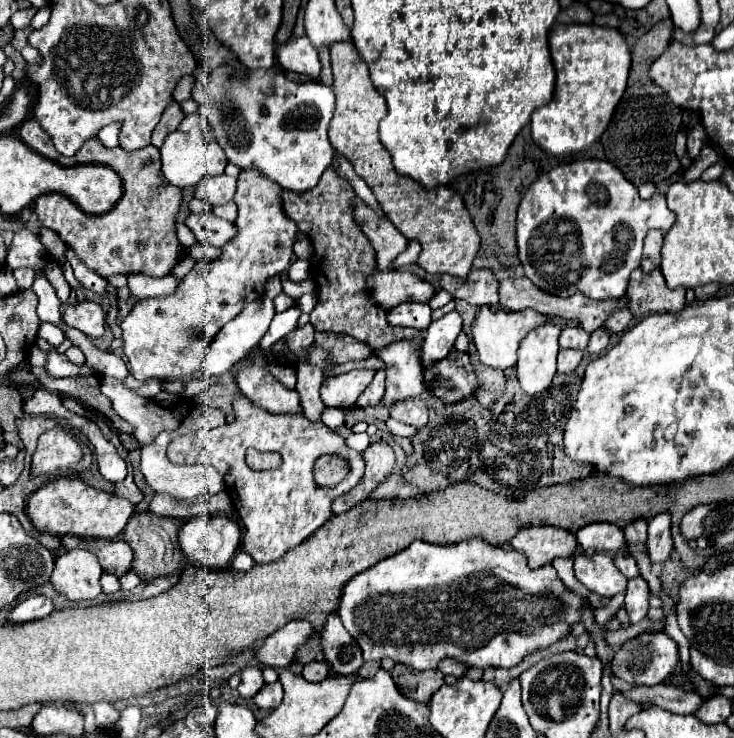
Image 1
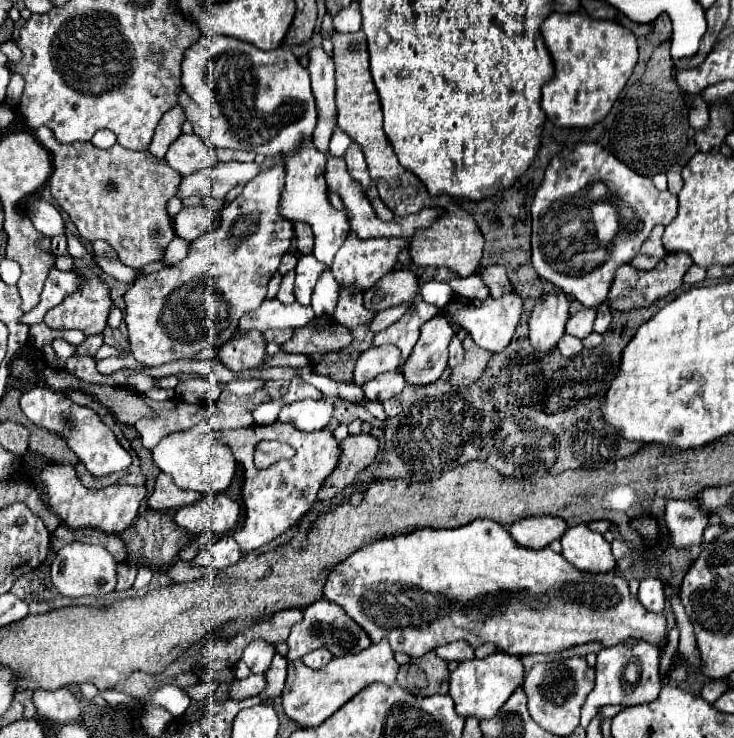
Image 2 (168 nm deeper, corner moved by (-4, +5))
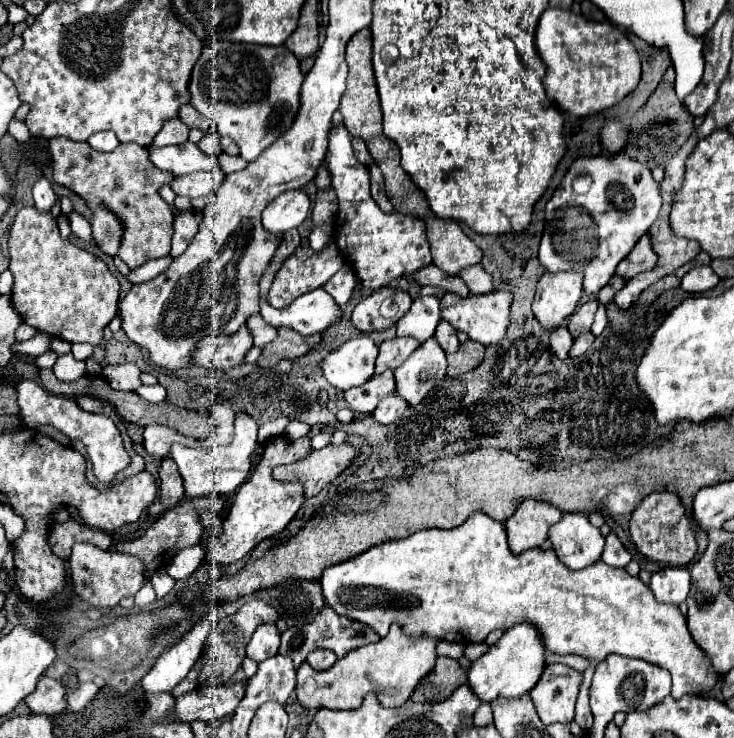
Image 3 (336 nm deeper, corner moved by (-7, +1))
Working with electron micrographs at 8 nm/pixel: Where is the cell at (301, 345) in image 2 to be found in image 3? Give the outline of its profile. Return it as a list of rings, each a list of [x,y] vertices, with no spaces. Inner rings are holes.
[[[278,328],[278,338],[264,346],[264,354],[258,360],[260,366],[272,366],[284,358],[294,360],[304,356],[308,350],[318,348],[322,336],[302,336],[298,332],[290,332],[290,328]]]

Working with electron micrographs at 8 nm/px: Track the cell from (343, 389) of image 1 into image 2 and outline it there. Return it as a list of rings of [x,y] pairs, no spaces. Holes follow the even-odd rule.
[[[383,344],[383,346],[371,346],[367,352],[363,352],[355,364],[353,370],[353,382],[363,386],[367,380],[389,372],[389,370],[399,370],[403,364],[403,358],[399,356],[399,348],[393,344]]]

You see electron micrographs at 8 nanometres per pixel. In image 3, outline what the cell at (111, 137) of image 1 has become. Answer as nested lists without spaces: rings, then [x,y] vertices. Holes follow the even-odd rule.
[[[96,132],[94,136],[90,136],[88,144],[98,152],[112,152],[120,142],[114,132]]]

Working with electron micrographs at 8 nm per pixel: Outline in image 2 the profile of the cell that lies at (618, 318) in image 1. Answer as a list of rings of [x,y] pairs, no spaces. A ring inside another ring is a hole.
[[[603,302],[603,304],[597,306],[597,320],[595,320],[593,330],[599,332],[599,334],[605,334],[609,324],[611,324],[611,308],[609,308],[607,302]]]

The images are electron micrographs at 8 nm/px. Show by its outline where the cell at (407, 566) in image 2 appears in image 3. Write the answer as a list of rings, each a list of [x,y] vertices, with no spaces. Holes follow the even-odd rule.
[[[484,512],[472,514],[458,528],[420,530],[408,538],[372,546],[360,556],[326,568],[320,586],[326,604],[334,608],[334,612],[374,628],[380,638],[388,634],[392,622],[398,622],[404,634],[412,638],[434,638],[458,644],[484,642],[492,630],[506,632],[516,624],[532,624],[538,628],[544,648],[560,656],[578,654],[598,664],[608,654],[618,652],[620,656],[642,658],[666,668],[672,674],[672,698],[710,692],[718,680],[718,676],[710,672],[702,650],[694,644],[678,606],[658,604],[640,578],[632,578],[626,570],[610,568],[604,562],[584,570],[570,570],[552,550],[536,548],[512,554],[506,544],[504,524]]]

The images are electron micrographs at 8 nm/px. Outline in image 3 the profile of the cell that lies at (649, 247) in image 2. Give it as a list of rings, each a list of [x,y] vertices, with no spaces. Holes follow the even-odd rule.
[[[646,234],[646,236],[642,236],[642,240],[638,240],[638,244],[634,246],[634,252],[630,252],[630,256],[626,256],[626,260],[622,260],[622,264],[618,264],[616,274],[634,278],[634,276],[654,268],[656,262],[658,262],[658,254],[652,248],[650,234]]]

